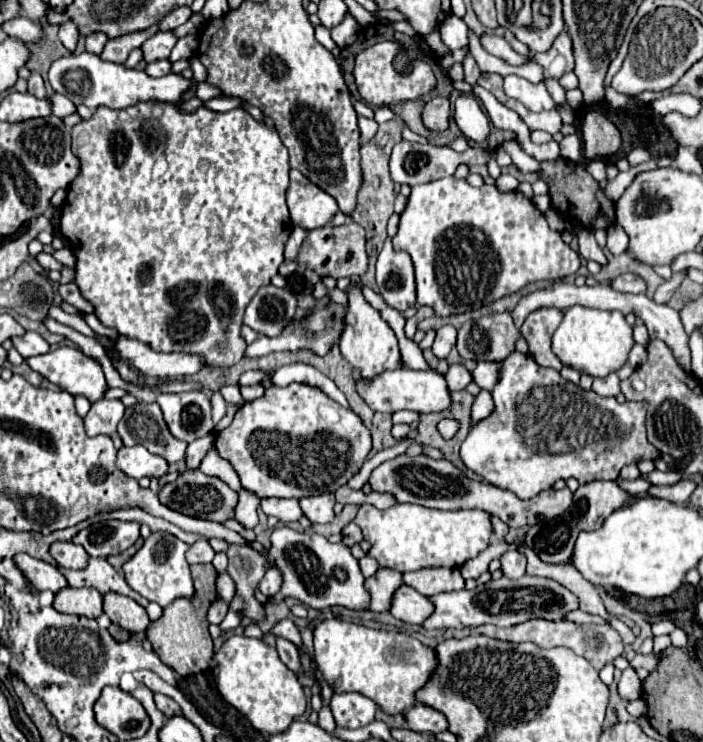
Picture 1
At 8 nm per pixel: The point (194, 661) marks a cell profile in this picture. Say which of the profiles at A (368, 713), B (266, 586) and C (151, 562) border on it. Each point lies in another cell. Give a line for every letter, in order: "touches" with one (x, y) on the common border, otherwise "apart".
A: apart
B: apart
C: touches (185, 596)

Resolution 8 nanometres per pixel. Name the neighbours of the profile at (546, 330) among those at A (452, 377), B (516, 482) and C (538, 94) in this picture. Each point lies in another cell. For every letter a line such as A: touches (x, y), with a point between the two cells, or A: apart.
A: apart
B: touches (541, 364)
C: apart

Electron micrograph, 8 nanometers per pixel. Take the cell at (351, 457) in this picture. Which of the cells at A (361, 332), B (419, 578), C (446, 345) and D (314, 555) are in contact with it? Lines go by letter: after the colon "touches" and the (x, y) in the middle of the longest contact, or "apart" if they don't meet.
A: apart
B: apart
C: apart
D: apart

